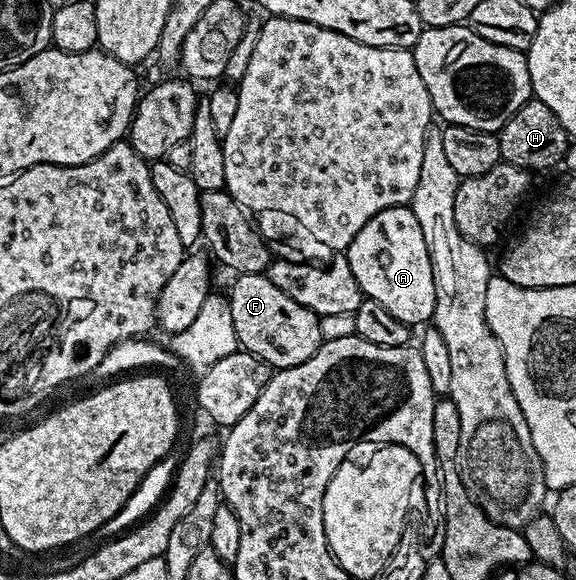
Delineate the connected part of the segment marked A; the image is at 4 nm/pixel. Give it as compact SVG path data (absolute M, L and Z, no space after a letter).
M408 205L378 211L378 215L354 235L346 256L350 271L354 271L354 279L358 279L358 287L367 300L386 307L403 325L415 327L431 322L436 302L432 264L422 227Z

